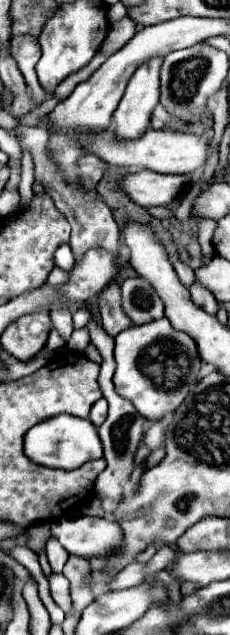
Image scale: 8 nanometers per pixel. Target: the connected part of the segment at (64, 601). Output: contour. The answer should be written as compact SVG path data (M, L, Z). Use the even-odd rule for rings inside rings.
M53 573L49 577L49 585L51 585L51 597L53 597L53 601L65 613L71 613L73 611L73 601L71 601L71 595L69 595L69 581L63 575L55 575Z

